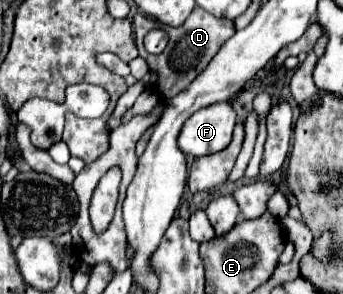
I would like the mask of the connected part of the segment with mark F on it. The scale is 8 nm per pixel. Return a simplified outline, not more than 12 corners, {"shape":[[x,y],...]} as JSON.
{"shape":[[230,103],[196,111],[178,145],[190,157],[228,147],[236,125]]}

